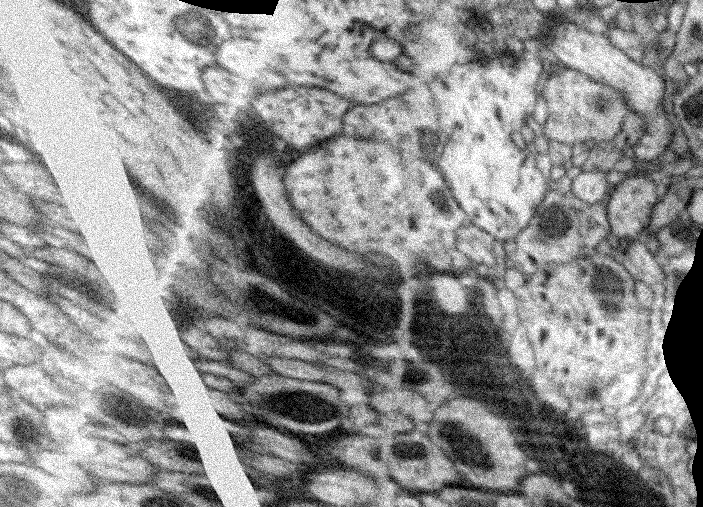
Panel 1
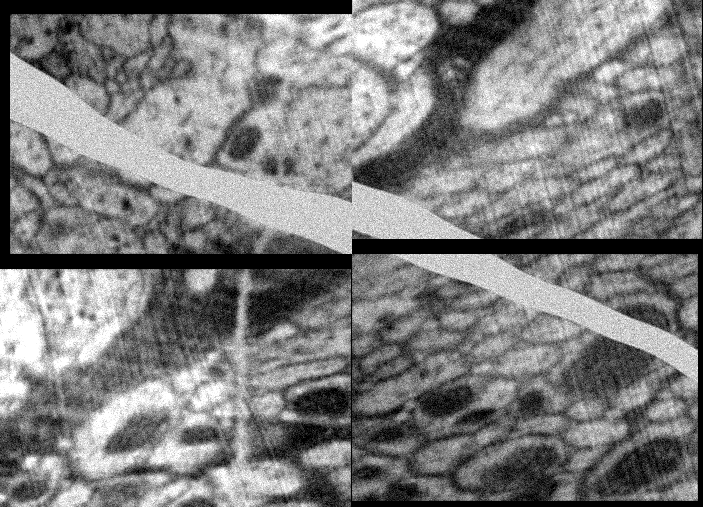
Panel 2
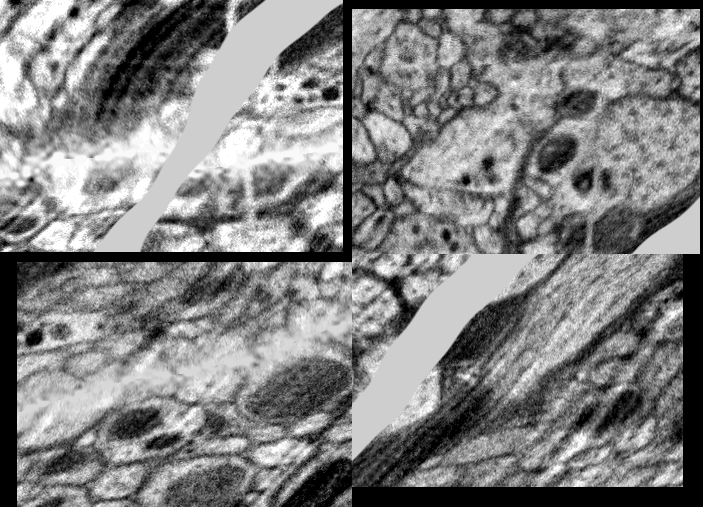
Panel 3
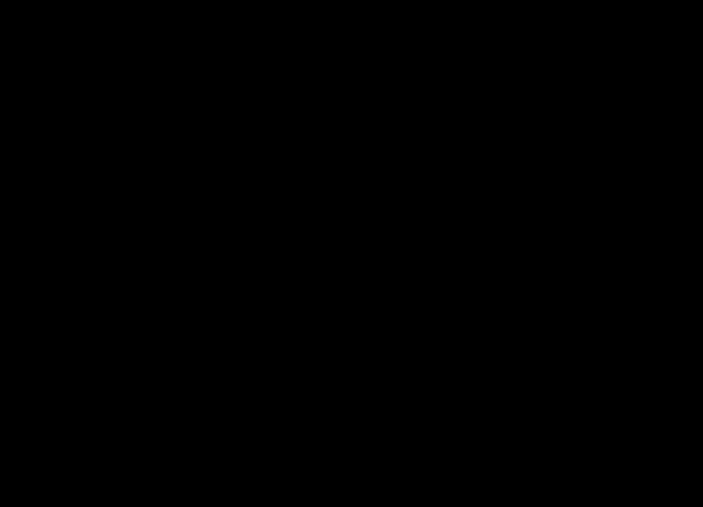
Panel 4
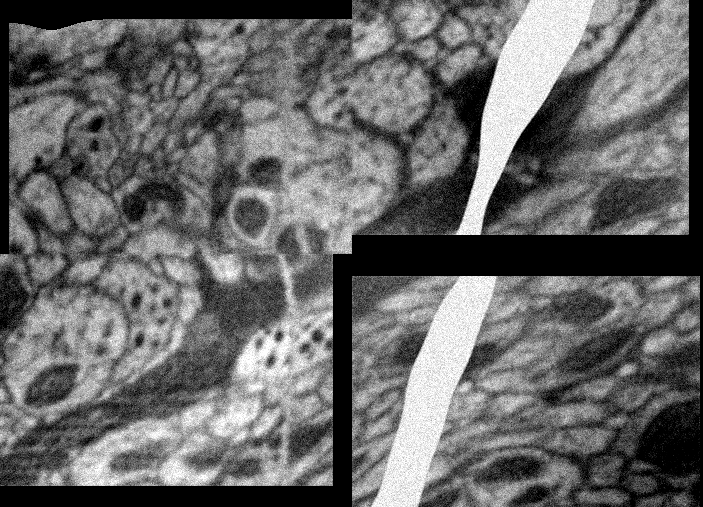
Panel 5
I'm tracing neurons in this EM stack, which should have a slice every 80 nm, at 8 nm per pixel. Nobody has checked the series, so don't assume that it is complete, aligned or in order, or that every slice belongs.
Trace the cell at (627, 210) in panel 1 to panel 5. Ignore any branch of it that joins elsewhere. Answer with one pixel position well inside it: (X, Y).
(41, 194)

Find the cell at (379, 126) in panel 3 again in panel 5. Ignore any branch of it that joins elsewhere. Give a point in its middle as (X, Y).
(88, 208)

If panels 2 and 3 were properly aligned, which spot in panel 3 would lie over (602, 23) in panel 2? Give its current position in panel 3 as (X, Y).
(579, 315)

